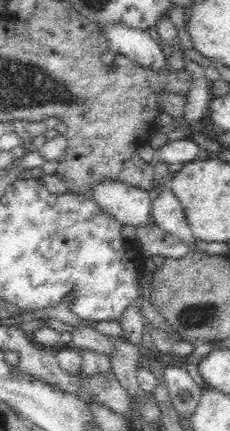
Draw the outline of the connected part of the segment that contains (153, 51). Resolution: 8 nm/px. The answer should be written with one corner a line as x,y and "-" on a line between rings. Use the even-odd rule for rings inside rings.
119,22
118,24
102,24
100,27
106,35
110,52
122,53
154,72
169,70
169,66
166,65
168,55
162,51
146,30
136,30

